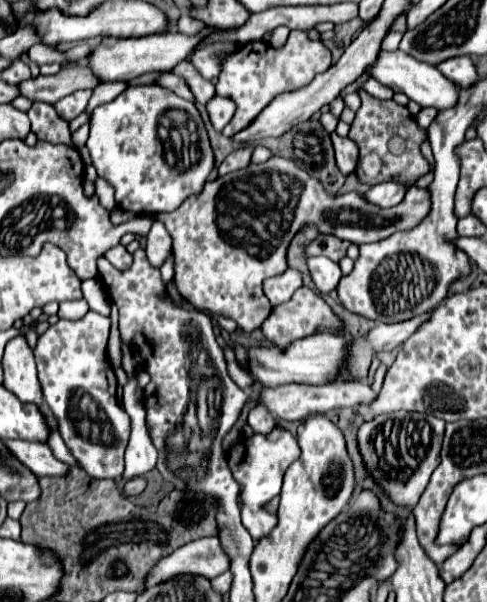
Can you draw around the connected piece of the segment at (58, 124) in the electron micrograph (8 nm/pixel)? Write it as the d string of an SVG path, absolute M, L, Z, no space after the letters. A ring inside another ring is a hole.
M36 101L32 105L32 109L28 111L28 117L30 117L30 123L32 123L30 129L32 129L32 133L36 133L36 137L40 141L48 141L48 143L54 143L54 145L68 145L72 149L78 149L84 163L92 165L88 149L74 145L74 141L70 137L70 131L68 131L68 123L56 115L52 105Z

